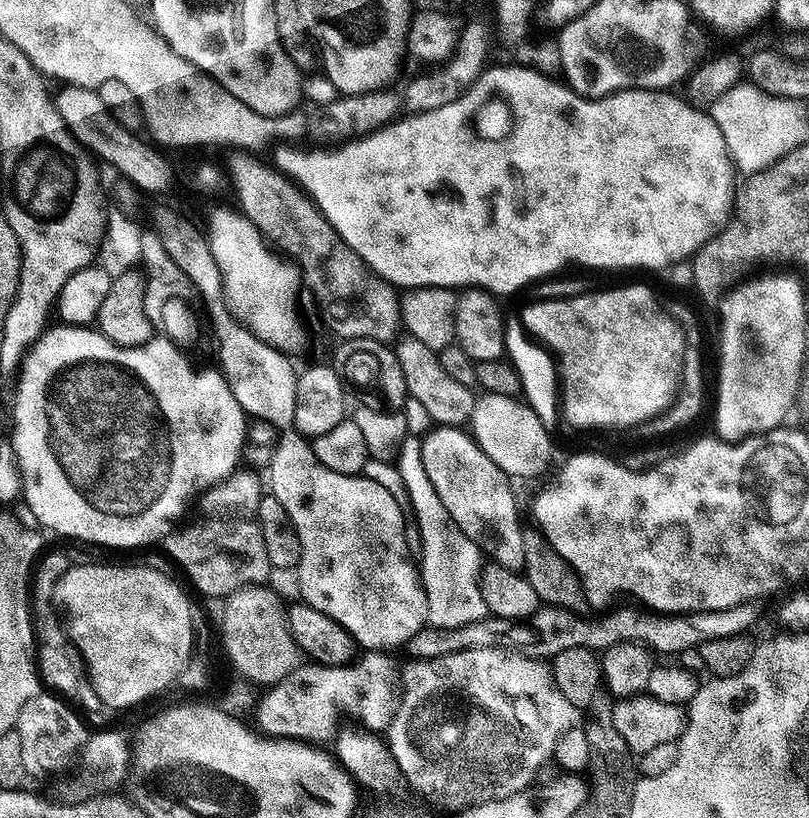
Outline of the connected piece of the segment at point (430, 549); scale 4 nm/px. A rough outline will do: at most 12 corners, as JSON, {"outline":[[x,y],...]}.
{"outline":[[419,435],[394,467],[420,535],[427,623],[489,619],[486,557],[426,478]]}

